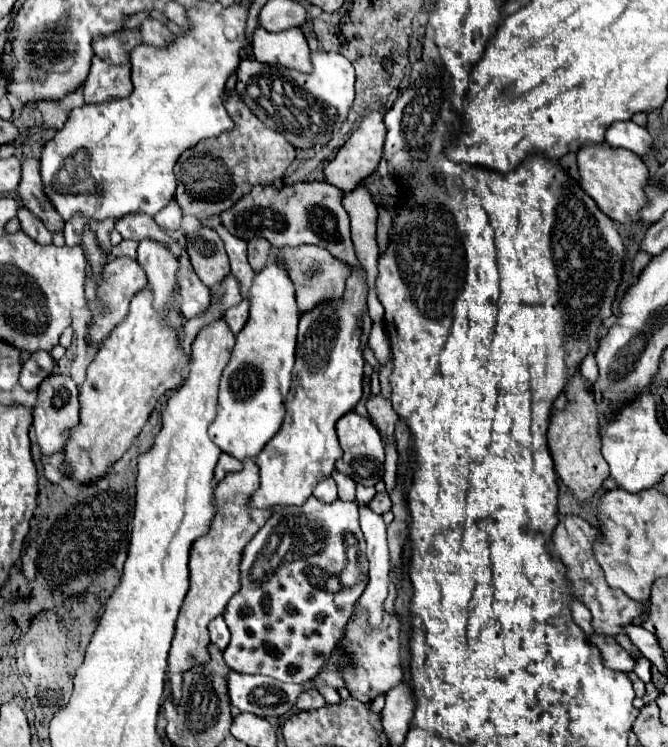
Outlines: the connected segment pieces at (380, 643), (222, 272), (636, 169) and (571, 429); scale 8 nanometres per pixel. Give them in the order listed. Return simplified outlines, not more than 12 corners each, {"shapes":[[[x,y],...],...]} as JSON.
{"shapes":[[[399,620],[349,624],[347,690],[369,704],[401,682]],[[203,226],[189,238],[195,274],[215,288],[229,274],[221,238]],[[609,144],[577,152],[581,188],[619,224],[647,206],[649,170]],[[577,372],[547,440],[573,498],[593,498],[609,466],[593,388]]]}

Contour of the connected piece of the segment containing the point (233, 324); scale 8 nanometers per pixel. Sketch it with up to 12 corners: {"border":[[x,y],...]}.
{"border":[[241,300],[225,312],[227,326],[233,334],[245,326],[249,302]]}

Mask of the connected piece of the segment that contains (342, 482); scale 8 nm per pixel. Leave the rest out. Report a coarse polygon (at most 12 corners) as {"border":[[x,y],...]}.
{"border":[[333,472],[341,500],[355,500],[355,482]]}

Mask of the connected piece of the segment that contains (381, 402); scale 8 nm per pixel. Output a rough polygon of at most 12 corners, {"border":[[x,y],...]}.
{"border":[[383,394],[367,398],[379,432],[393,434],[399,416]]}

